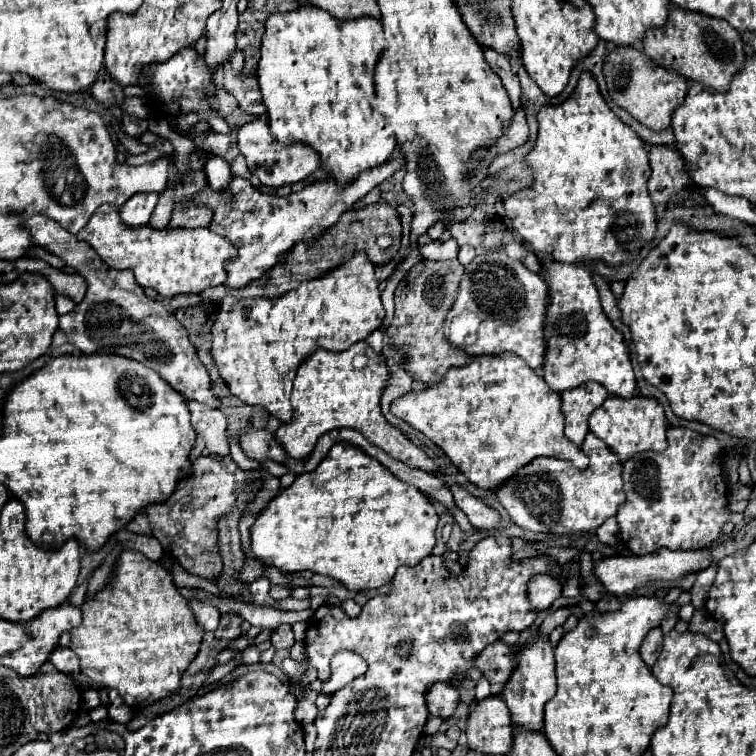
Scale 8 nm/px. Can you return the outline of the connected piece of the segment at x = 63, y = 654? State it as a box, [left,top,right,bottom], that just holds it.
[50,647,80,675]

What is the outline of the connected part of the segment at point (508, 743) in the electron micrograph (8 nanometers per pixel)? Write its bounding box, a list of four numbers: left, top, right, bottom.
[466,697,514,755]

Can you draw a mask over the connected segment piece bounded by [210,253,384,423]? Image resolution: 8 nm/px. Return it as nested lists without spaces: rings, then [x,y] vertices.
[[[356,253],[338,269],[332,269],[320,279],[306,281],[296,291],[290,291],[288,295],[282,295],[278,299],[264,299],[264,297],[242,299],[232,295],[224,297],[220,303],[218,317],[212,325],[210,355],[232,395],[236,395],[246,405],[264,407],[270,415],[274,415],[282,423],[290,423],[292,419],[290,391],[300,363],[318,349],[334,353],[346,351],[354,343],[364,341],[372,331],[380,329],[382,319],[384,319],[384,307],[380,301],[380,283],[374,277],[374,263],[364,253]]]

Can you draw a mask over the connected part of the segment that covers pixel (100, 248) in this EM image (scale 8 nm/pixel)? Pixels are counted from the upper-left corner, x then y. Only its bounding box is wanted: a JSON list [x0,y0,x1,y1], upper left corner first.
[78,205,236,297]

